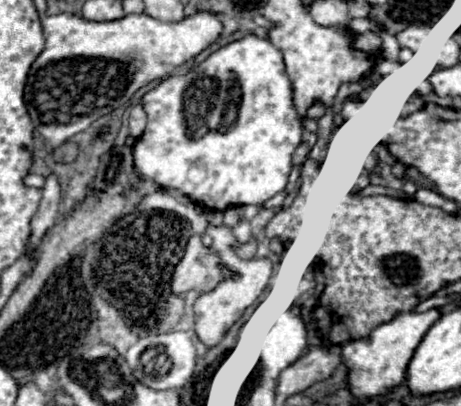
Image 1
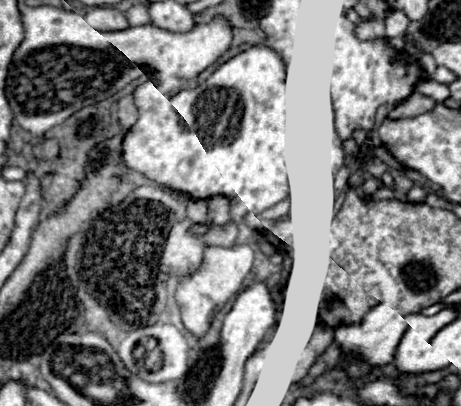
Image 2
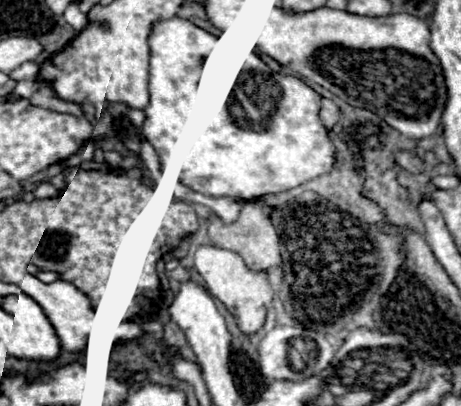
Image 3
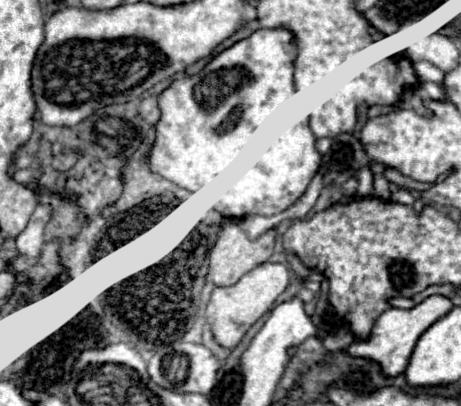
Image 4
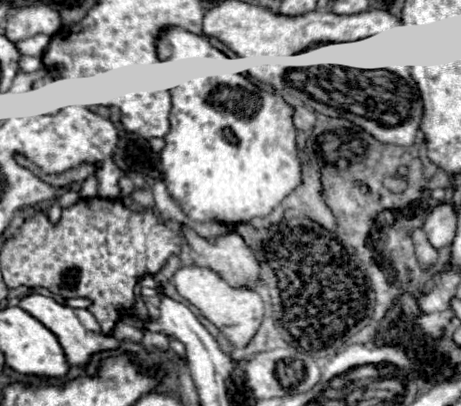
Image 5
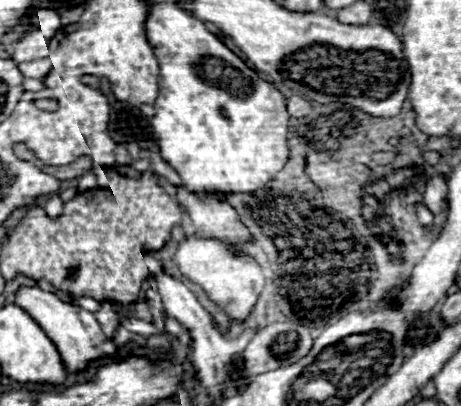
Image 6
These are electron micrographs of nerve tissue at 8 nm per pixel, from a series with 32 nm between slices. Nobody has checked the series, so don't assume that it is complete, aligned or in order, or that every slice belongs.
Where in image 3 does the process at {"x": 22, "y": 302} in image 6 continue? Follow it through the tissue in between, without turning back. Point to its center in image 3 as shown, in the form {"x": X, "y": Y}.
{"x": 74, "y": 318}

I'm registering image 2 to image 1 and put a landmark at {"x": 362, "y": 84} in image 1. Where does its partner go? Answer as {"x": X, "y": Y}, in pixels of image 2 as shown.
{"x": 399, "y": 103}

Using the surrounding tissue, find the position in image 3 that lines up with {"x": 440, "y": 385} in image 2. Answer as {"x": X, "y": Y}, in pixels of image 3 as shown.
{"x": 16, "y": 376}

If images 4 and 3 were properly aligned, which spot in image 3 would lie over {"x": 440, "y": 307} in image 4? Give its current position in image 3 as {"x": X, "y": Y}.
{"x": 8, "y": 303}

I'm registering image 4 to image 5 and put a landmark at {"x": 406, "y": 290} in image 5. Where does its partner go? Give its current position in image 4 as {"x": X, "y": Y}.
{"x": 51, "y": 268}

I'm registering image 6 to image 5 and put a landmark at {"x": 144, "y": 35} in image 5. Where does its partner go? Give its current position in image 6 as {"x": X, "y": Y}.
{"x": 139, "y": 20}

